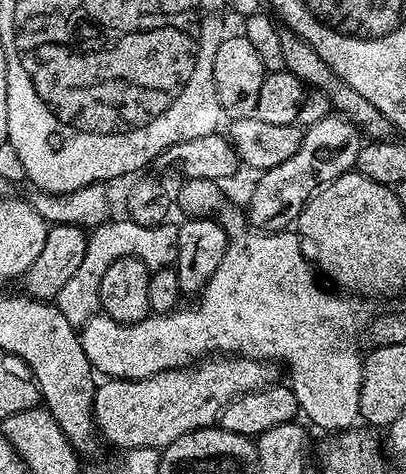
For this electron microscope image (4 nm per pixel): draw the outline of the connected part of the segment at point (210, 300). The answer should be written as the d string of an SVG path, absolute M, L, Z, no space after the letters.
M256 231L252 235L227 244L224 259L220 259L220 267L216 267L216 275L212 275L201 293L197 294L195 301L198 302L194 309L179 307L172 313L147 315L140 323L131 325L121 325L105 315L88 318L80 329L84 355L88 355L91 367L99 374L106 373L102 375L120 381L135 381L169 369L184 369L207 355L237 355L271 363L283 361L290 372L289 387L296 395L296 403L304 417L306 413L307 419L322 429L345 431L359 420L364 360L350 337L367 328L372 313L366 310L362 302L365 300L357 296L322 290L323 282L311 258L302 254L303 242L297 232Z

